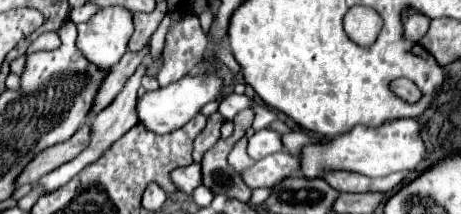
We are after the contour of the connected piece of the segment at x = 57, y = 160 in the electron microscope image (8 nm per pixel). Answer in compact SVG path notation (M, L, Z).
M90 123L82 125L72 139L68 139L66 143L58 143L54 147L48 147L46 151L42 151L40 155L36 155L26 169L22 171L22 175L18 177L18 185L24 183L36 183L40 177L44 177L46 173L54 171L56 167L64 165L66 161L74 159L82 149L86 149L86 143L90 143Z

